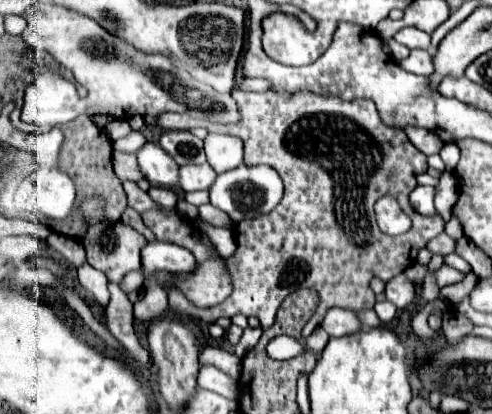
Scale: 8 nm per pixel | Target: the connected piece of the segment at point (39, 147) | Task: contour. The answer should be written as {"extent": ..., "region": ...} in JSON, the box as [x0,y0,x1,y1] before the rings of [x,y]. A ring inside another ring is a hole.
{"extent":[16,127,76,219],"region":[[[58,127],[50,129],[48,133],[40,133],[40,135],[28,133],[26,151],[36,155],[36,169],[28,179],[20,183],[16,191],[16,203],[24,213],[42,213],[52,219],[66,219],[72,213],[74,201],[76,201],[74,181],[70,181],[70,177],[58,167],[58,155],[60,155],[62,141],[64,141],[64,135],[60,133]]]}

